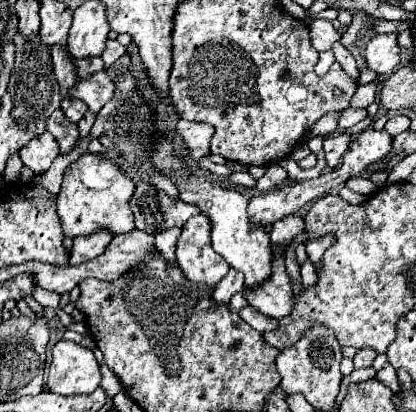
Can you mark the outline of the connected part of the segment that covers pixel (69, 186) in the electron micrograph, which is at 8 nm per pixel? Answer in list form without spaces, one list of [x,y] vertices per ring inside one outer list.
[[[85,153],[77,161],[73,161],[63,175],[63,185],[57,197],[57,213],[61,217],[63,235],[65,237],[77,237],[77,235],[89,235],[97,229],[109,229],[115,235],[131,231],[133,225],[133,213],[129,209],[129,199],[135,191],[135,183],[131,177],[125,175],[125,171],[119,167],[119,163],[105,153]]]

